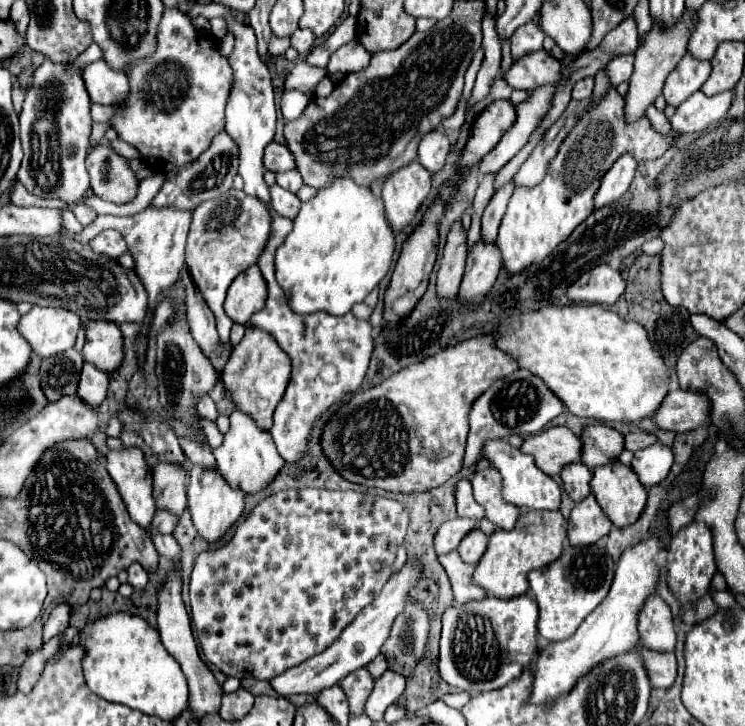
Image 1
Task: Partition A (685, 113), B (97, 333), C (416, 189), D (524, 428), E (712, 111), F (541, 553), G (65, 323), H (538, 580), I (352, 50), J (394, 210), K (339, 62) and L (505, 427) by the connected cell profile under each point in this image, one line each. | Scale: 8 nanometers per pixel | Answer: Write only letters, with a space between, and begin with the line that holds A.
A E
B
C J
D L
F
G
H
I K

